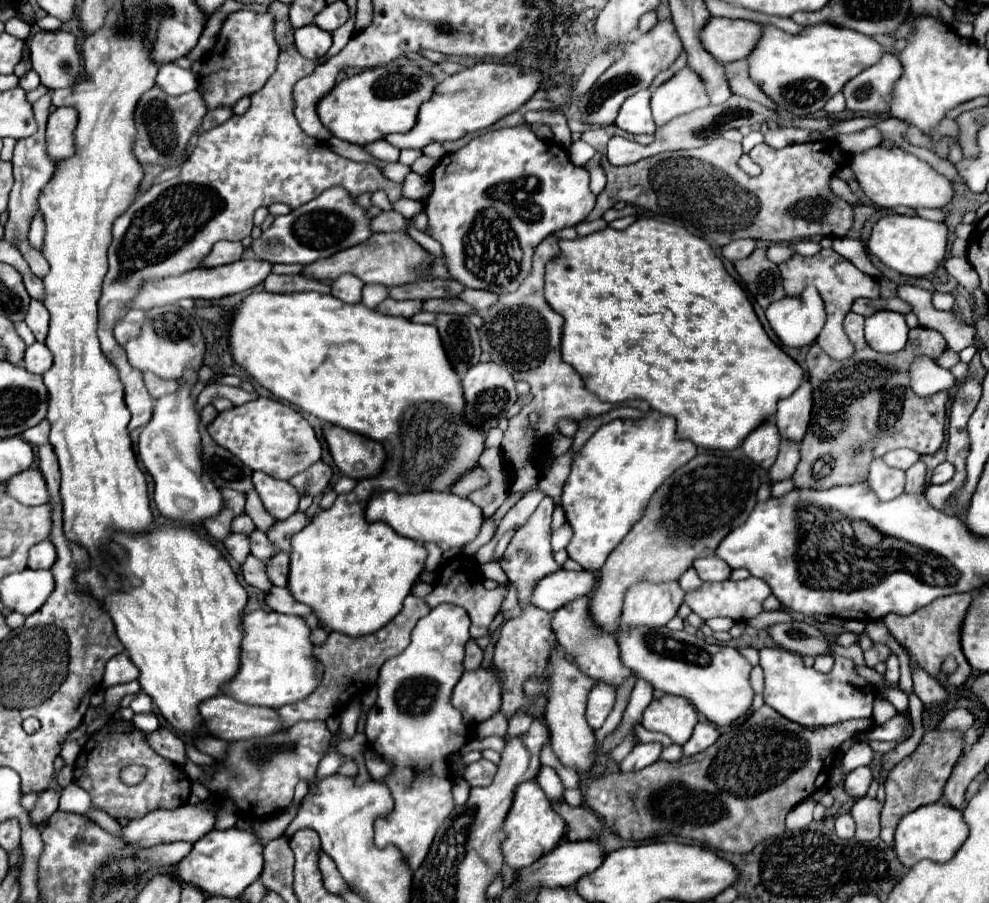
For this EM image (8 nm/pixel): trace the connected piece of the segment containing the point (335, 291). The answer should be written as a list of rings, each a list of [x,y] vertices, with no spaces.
[[[341,275],[331,283],[331,295],[341,299],[343,303],[359,303],[361,301],[361,291],[365,283],[359,281],[355,275]]]

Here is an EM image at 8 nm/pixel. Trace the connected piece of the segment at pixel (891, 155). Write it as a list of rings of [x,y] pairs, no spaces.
[[[871,147],[861,153],[849,155],[849,167],[855,173],[855,179],[863,193],[873,201],[873,205],[891,209],[897,205],[905,207],[931,207],[941,209],[953,197],[953,185],[947,177],[939,175],[929,163],[917,159],[915,155],[899,147]]]

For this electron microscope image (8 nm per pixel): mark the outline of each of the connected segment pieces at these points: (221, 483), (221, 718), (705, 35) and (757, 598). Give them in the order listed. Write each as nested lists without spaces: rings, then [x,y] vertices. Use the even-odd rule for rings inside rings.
[[[199,423],[201,431],[201,457],[203,457],[203,469],[209,473],[209,477],[215,481],[217,487],[229,487],[241,493],[247,493],[253,489],[251,475],[253,471],[243,465],[235,455],[231,455],[227,449],[219,447],[211,435],[207,433],[205,425]]]
[[[217,695],[199,705],[199,715],[203,719],[205,731],[213,737],[221,737],[225,741],[241,741],[251,737],[265,737],[273,735],[277,731],[283,731],[279,715],[271,707],[255,707],[255,705],[243,705],[227,695]]]
[[[713,17],[701,31],[701,43],[717,61],[729,63],[747,59],[761,33],[761,25],[747,19]]]
[[[749,577],[743,581],[715,581],[715,583],[703,581],[703,589],[687,591],[683,601],[691,607],[693,613],[697,613],[705,621],[715,617],[731,617],[733,621],[748,621],[763,611],[761,603],[769,595],[771,595],[771,587],[763,579]]]

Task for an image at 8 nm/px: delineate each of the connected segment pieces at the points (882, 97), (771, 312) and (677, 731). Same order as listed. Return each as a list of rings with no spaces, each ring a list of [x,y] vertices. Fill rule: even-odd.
[[[885,53],[877,65],[865,69],[843,87],[847,109],[869,115],[889,113],[893,85],[901,75],[903,75],[901,61]]]
[[[807,287],[799,297],[783,297],[769,305],[767,321],[787,347],[811,345],[825,325],[825,305],[815,287]]]
[[[663,695],[661,699],[653,699],[649,703],[641,725],[647,731],[665,733],[673,743],[683,745],[689,741],[697,721],[697,711],[687,699],[677,695]]]

